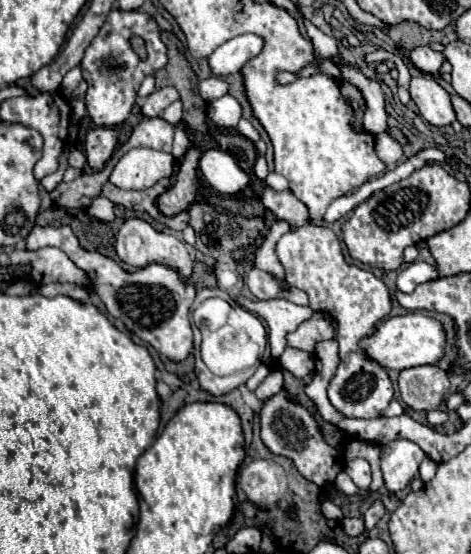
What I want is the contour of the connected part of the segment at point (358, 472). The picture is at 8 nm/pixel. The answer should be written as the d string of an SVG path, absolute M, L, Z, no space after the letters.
M351 460L345 466L345 472L351 476L351 480L355 482L357 488L365 490L371 484L371 470L369 464L365 464L365 460Z

